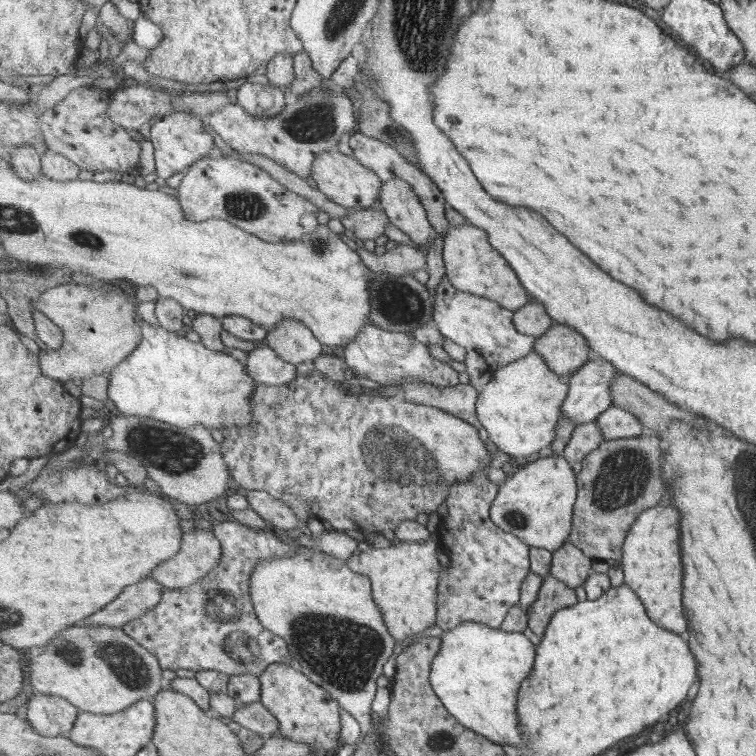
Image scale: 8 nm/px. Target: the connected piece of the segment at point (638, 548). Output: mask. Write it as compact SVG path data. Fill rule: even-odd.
M671 504L659 505L643 512L625 537L622 563L624 584L637 592L648 609L649 618L661 628L687 634L687 618L681 602L683 592L684 549L681 548L681 514Z

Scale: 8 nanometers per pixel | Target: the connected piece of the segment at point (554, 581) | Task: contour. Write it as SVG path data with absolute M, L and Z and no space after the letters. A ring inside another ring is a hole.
M549 575L543 581L540 594L537 595L537 602L527 612L530 630L542 637L557 611L572 607L578 602L574 588L569 588L558 578Z

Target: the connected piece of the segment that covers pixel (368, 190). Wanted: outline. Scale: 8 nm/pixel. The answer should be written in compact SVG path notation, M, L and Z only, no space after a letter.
M336 148L319 153L314 167L312 167L312 176L318 185L318 190L345 209L369 209L380 205L384 181L377 177L377 174L372 169L361 164L361 161L357 160L357 158L346 156L337 151Z

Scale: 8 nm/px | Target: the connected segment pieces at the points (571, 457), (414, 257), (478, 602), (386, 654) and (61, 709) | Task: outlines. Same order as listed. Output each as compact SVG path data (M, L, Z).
M596 421L583 423L577 426L573 432L572 440L565 449L564 457L572 464L574 462L584 463L587 455L593 452L604 442L600 432L601 426Z
M358 237L354 242L356 244L355 252L359 254L359 258L365 262L365 266L372 272L411 275L413 270L421 270L421 268L427 266L425 254L414 245L400 243L382 255L377 255L364 248L362 240Z
M487 470L477 471L471 479L457 481L453 485L453 491L449 492L449 500L446 500L448 516L447 519L440 520L437 530L441 536L442 552L449 559L449 566L441 567L440 598L437 599L440 610L435 617L435 624L443 632L465 621L488 624L491 628L499 629L509 611L518 606L521 600L521 587L532 570L532 548L520 537L505 531L492 521L490 509L493 508L500 485L501 483L495 484L489 480Z
M299 547L299 551L291 557L261 559L261 563L257 563L257 570L251 573L251 597L262 624L271 632L291 640L289 648L293 648L293 661L297 660L297 667L315 684L328 689L340 701L342 709L351 712L360 721L364 734L371 732L377 725L371 711L371 702L377 692L377 678L383 676L383 666L391 658L397 640L385 626L385 612L381 612L373 598L373 584L369 576L353 572L347 560L321 549Z
M34 693L26 707L33 728L48 737L69 736L81 711L63 697L43 693Z

